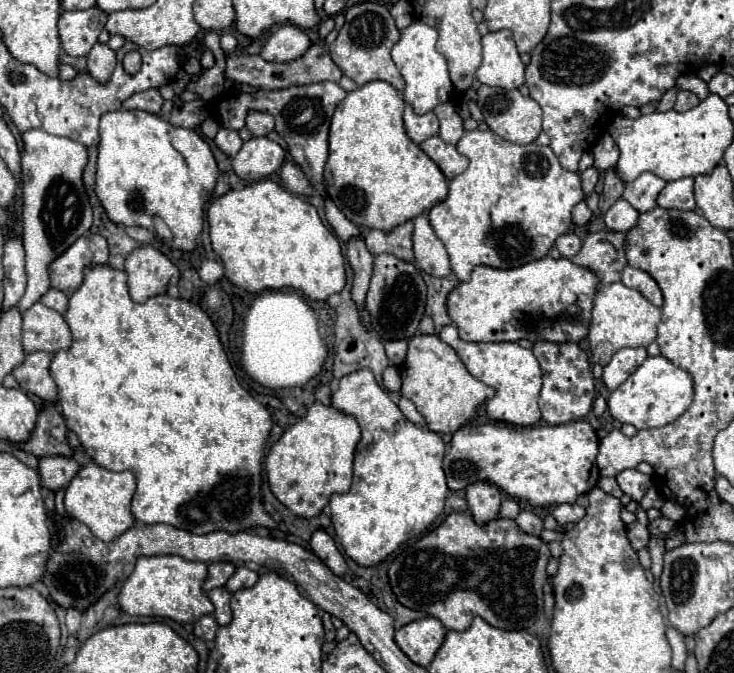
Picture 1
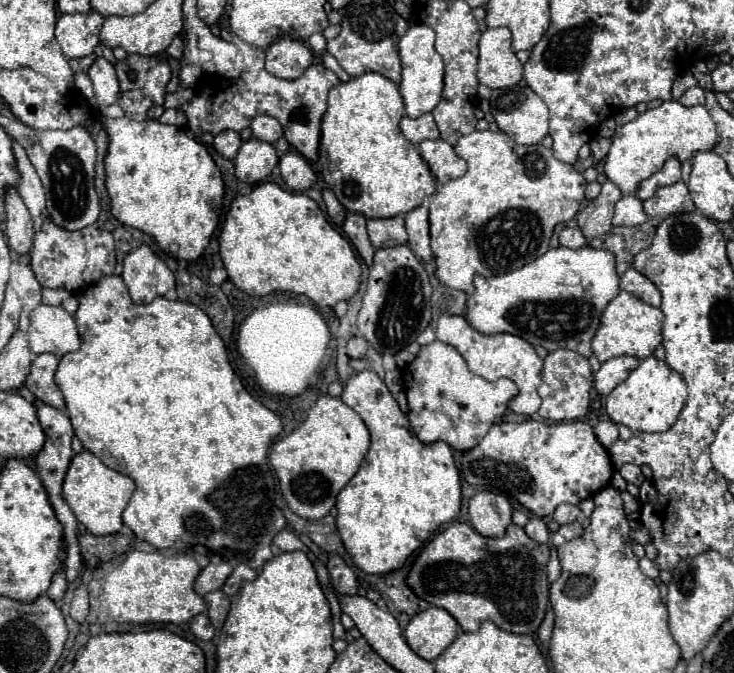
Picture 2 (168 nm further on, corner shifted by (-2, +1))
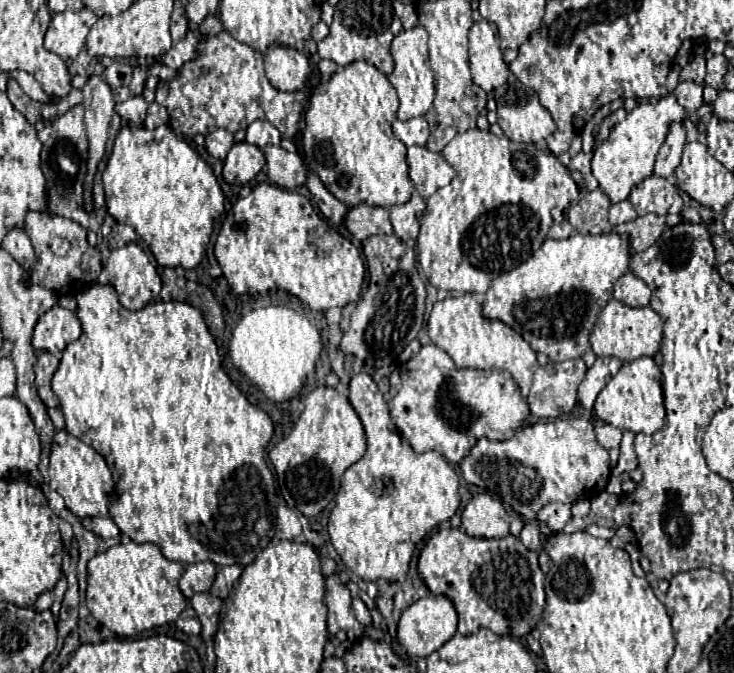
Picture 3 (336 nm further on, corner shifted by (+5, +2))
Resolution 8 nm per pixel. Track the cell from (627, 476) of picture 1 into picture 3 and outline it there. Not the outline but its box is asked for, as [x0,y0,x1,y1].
[613,431,637,479]

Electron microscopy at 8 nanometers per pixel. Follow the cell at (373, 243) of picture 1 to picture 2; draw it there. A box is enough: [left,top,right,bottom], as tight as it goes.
[368,216,408,248]

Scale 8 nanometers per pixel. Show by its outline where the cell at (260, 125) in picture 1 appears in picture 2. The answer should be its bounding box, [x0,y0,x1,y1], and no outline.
[250,114,282,142]

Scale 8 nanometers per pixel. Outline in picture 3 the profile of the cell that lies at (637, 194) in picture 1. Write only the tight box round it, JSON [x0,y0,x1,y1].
[653,123,685,179]

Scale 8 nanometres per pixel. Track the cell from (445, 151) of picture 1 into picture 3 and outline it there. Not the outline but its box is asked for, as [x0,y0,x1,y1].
[407,145,457,199]

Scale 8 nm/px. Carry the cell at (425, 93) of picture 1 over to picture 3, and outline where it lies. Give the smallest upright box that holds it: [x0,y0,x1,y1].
[389,27,433,121]

